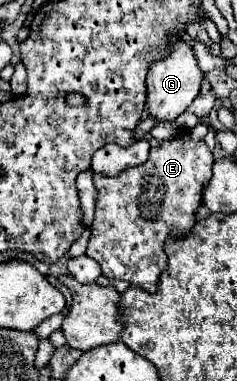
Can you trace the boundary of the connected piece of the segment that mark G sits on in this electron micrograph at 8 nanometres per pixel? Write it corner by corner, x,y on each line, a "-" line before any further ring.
183,39
171,41
171,49
173,49
171,55
163,61
153,63
149,69
149,75
147,75
145,109
147,109
149,117
153,117
155,121
161,121
161,123
175,121
193,103
193,99
201,91
201,79
203,79
203,73
197,67
193,49

